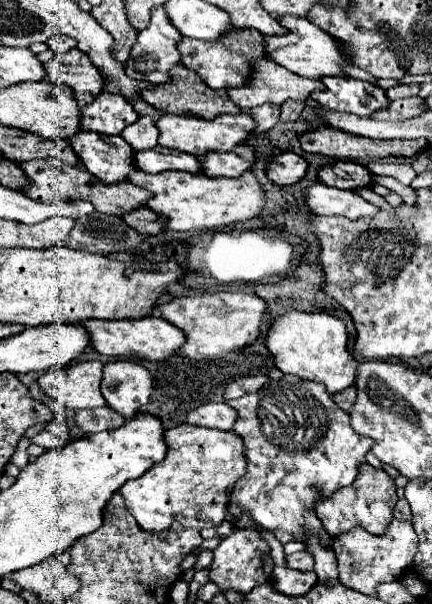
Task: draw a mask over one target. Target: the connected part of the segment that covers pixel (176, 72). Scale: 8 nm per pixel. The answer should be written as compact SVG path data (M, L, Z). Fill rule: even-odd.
M173 67L171 73L171 83L163 83L157 87L151 87L149 91L143 91L143 99L153 105L155 109L163 111L163 113L185 113L185 115L193 115L193 117L201 117L201 119L213 119L219 113L241 113L241 109L229 99L225 89L211 89L195 71L189 71L187 67Z

